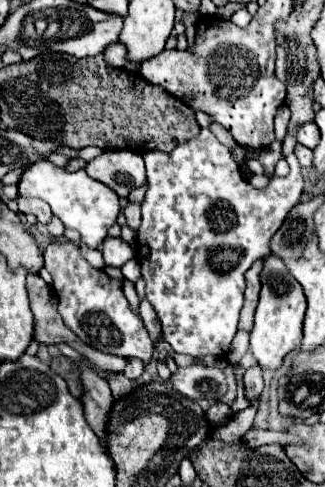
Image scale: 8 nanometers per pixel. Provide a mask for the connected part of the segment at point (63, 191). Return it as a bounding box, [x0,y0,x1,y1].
[18,159,121,249]

